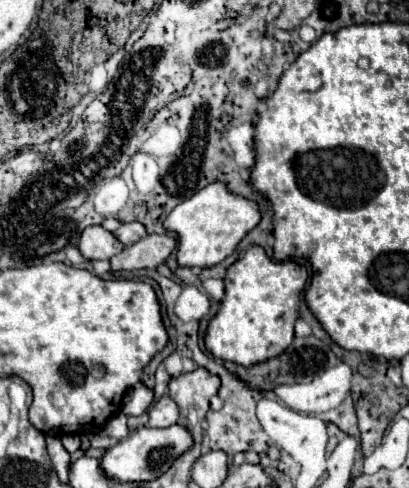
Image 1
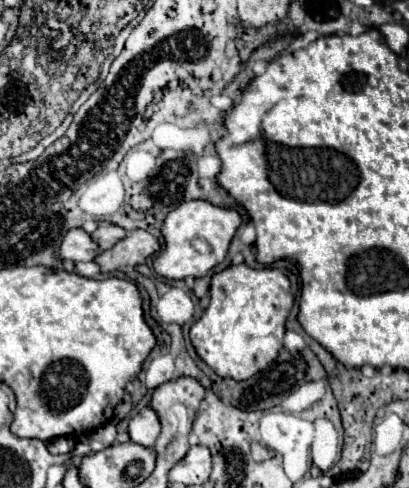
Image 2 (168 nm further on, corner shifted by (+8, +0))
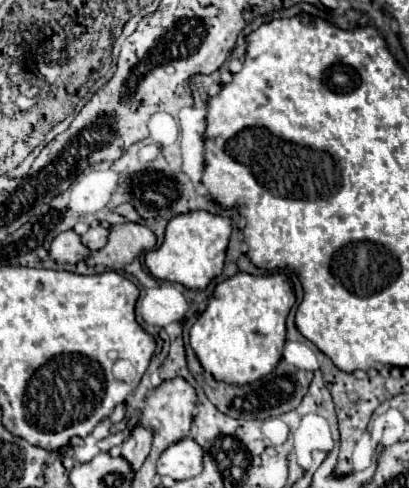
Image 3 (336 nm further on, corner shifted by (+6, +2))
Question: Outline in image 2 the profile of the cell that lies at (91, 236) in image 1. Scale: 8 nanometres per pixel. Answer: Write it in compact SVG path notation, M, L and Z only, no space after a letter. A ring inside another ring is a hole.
M82 228L70 230L60 246L60 256L62 260L72 260L72 262L90 262L100 254L100 246L92 240L88 232Z

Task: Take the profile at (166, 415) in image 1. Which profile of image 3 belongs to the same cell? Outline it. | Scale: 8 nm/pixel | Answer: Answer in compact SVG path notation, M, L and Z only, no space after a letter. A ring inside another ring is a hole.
M138 426L138 430L134 430L128 440L122 444L122 458L126 458L132 466L134 472L140 470L142 462L146 460L148 452L150 452L150 444L152 444L152 432Z

